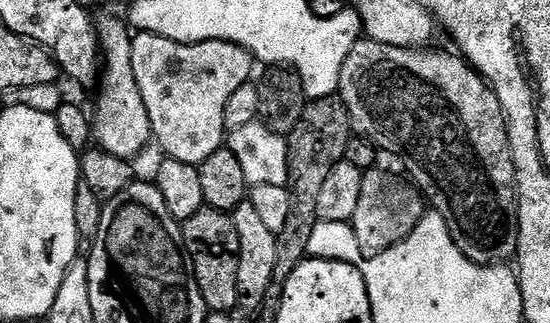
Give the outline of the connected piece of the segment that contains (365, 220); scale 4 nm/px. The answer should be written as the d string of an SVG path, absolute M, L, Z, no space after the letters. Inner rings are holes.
M370 170L363 175L363 191L359 193L359 207L352 218L353 233L359 242L362 257L378 256L403 242L427 211L422 193L412 183L385 180L381 170Z

